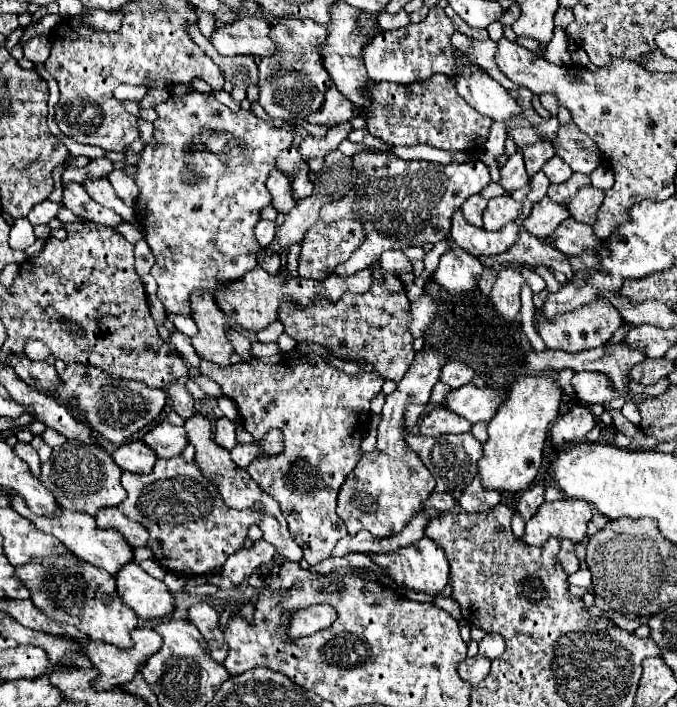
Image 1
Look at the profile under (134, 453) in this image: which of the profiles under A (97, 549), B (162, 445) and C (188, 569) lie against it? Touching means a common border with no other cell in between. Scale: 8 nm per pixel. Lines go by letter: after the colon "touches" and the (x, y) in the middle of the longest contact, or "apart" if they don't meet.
A: apart
B: touches (151, 448)
C: touches (141, 473)

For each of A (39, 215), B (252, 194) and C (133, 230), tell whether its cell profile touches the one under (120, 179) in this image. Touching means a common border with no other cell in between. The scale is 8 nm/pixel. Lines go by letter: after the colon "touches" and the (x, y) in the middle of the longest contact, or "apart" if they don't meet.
A: apart
B: touches (138, 192)
C: apart

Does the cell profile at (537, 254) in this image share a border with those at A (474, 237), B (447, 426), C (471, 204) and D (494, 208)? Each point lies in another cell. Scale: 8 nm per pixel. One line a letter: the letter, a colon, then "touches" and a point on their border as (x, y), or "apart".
A: touches (510, 247)
B: apart
C: apart
D: touches (521, 212)

